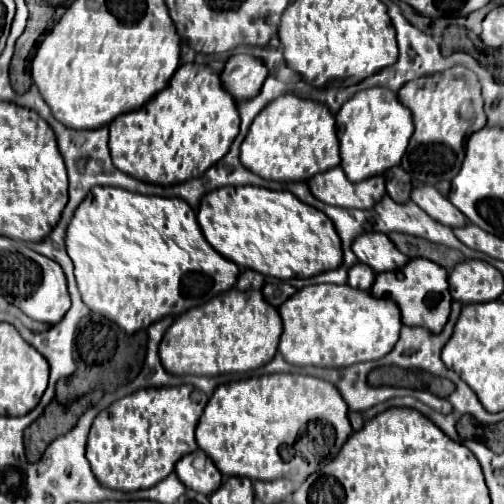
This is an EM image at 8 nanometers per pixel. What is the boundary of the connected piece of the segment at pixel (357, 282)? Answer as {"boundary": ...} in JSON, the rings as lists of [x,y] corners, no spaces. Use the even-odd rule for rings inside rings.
{"boundary":[[[359,262],[349,270],[349,286],[353,286],[353,288],[371,290],[373,280],[375,280],[375,274],[371,272],[371,268],[367,264]]]}

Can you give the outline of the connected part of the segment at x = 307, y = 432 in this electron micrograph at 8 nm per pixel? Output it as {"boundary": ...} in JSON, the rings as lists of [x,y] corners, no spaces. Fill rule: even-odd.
{"boundary":[[[301,374],[253,376],[215,388],[195,438],[225,476],[287,478],[301,484],[309,474],[329,464],[353,432],[347,412],[345,400],[327,380]]]}

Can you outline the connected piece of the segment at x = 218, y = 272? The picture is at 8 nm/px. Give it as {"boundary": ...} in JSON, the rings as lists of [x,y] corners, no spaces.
{"boundary":[[[97,186],[77,206],[67,228],[67,252],[75,266],[83,302],[97,314],[113,320],[127,334],[151,326],[165,316],[177,316],[213,296],[231,290],[239,266],[223,258],[203,236],[193,208],[181,198],[161,198],[129,192],[115,186]]]}

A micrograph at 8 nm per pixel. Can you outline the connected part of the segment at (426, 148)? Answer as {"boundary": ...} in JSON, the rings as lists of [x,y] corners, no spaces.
{"boundary":[[[453,66],[451,70],[445,70],[441,74],[411,80],[397,94],[399,94],[401,104],[411,110],[413,124],[415,124],[415,134],[411,136],[405,156],[401,158],[401,166],[419,184],[435,186],[441,180],[453,180],[461,168],[469,136],[487,124],[487,116],[483,110],[483,98],[481,98],[481,86],[477,82],[477,76],[471,70],[467,70],[465,66]]]}

